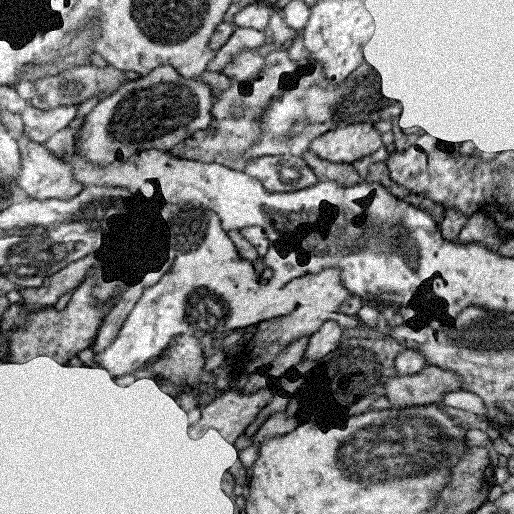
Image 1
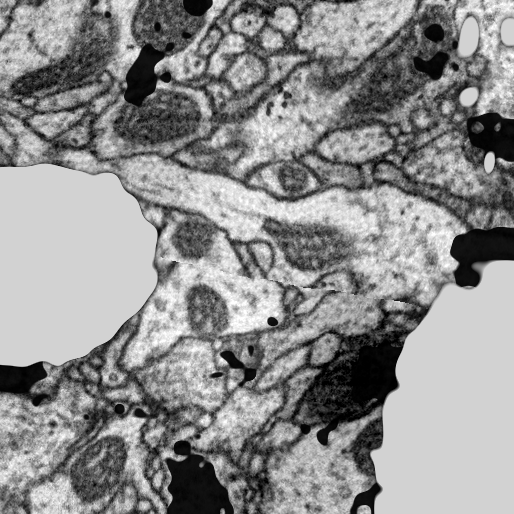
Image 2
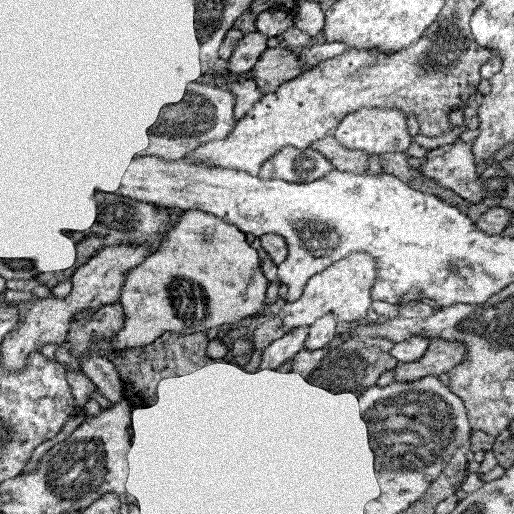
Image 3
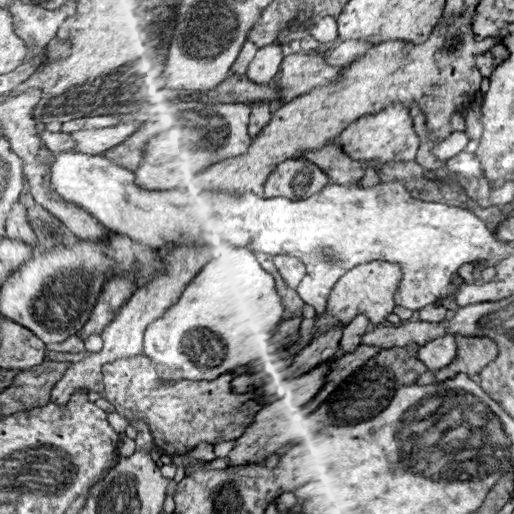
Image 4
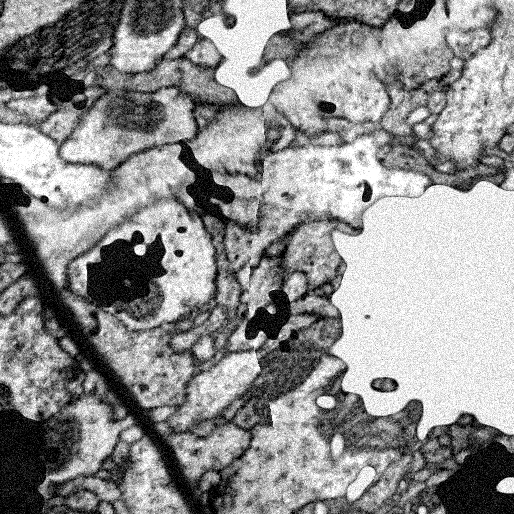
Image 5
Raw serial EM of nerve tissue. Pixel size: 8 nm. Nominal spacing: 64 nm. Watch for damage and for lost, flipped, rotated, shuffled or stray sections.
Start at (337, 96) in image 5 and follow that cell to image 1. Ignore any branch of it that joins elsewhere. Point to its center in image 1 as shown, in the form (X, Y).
(352, 144)

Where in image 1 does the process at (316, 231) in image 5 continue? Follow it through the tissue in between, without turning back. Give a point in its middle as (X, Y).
(318, 295)

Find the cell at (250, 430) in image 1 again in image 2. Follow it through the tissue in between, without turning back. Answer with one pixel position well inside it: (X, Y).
(298, 386)

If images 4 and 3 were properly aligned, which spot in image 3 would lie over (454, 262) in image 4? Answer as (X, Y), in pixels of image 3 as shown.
(441, 255)

